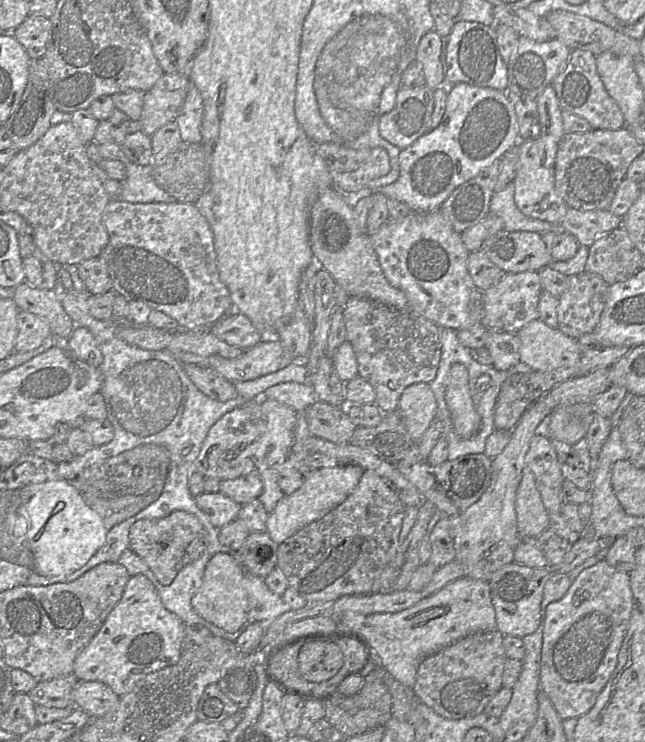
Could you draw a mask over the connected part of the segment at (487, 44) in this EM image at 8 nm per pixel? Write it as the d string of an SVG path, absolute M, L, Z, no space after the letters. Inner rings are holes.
M455 21L447 37L445 62L444 77L449 85L464 82L499 91L505 91L508 88L507 64L500 55L494 27L477 22Z

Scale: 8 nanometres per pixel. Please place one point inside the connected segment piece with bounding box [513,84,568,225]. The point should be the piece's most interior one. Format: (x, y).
(535, 196)

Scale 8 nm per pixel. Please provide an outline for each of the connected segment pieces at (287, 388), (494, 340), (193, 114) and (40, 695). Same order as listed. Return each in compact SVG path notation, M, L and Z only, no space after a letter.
M279 383L267 388L262 396L285 404L294 409L296 412L304 411L305 408L318 400L317 395L310 383Z
M487 330L485 347L497 370L507 371L520 362L520 340L515 333Z
M190 85L183 107L175 120L183 142L196 144L201 142L203 114L204 105L201 93L195 85Z
M73 674L38 682L28 695L35 705L49 708L74 706L72 691L78 682Z

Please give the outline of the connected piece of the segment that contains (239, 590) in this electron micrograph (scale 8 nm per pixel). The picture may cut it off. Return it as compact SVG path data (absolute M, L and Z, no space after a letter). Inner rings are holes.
M216 553L207 563L202 585L191 598L191 605L204 620L227 631L236 632L246 627L248 613L247 593L242 585L246 571L243 566L228 553Z

